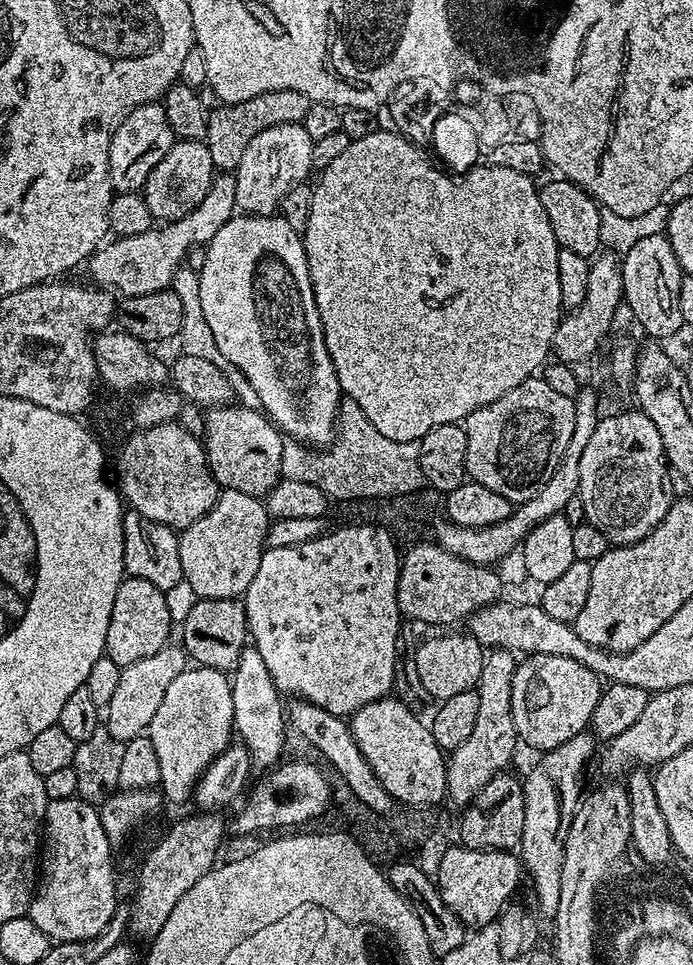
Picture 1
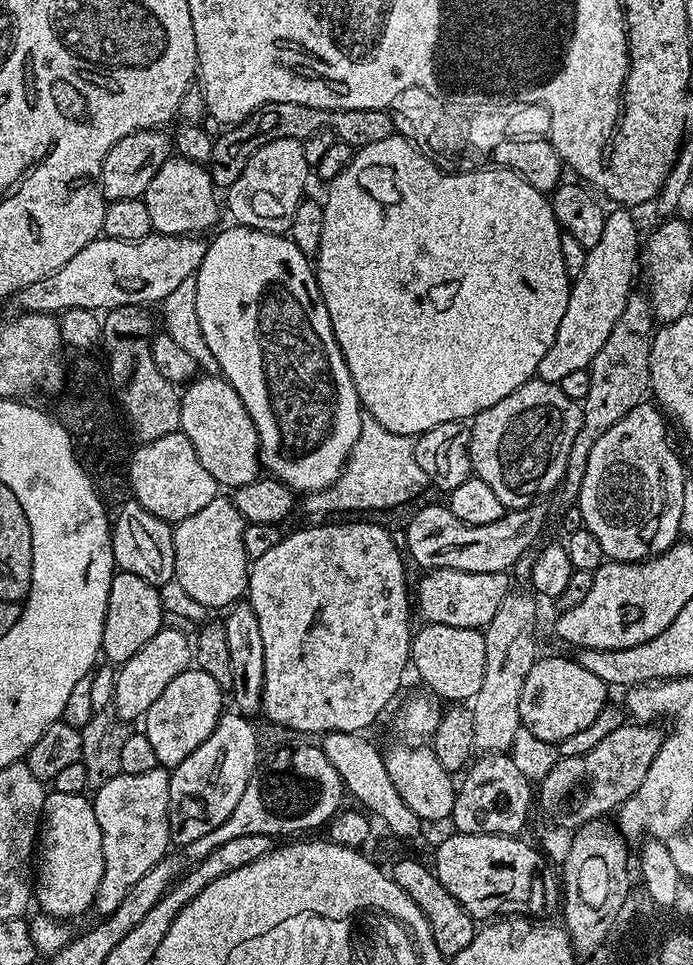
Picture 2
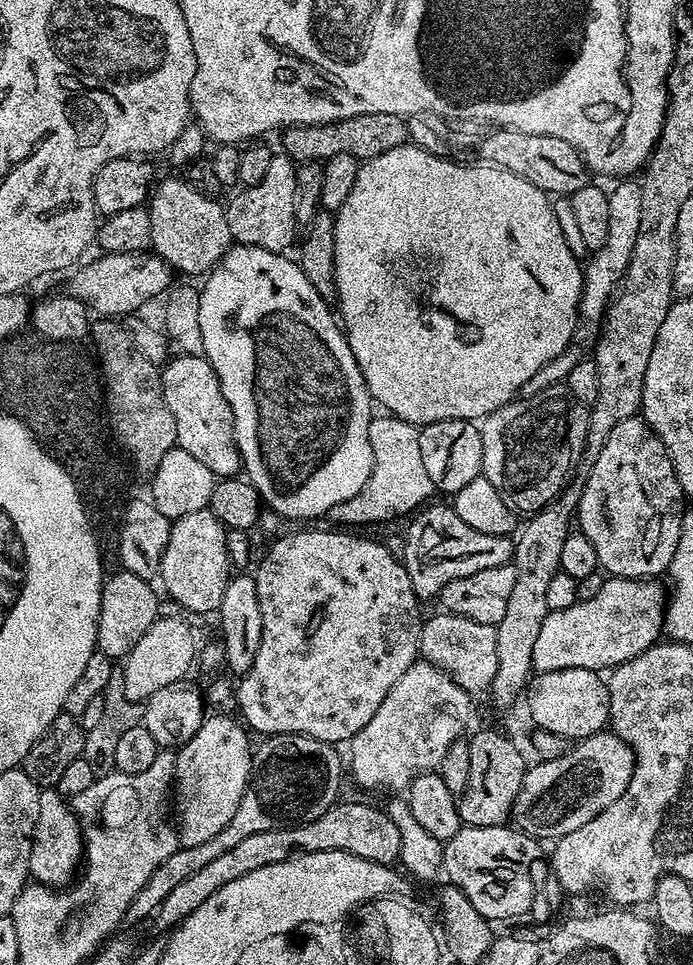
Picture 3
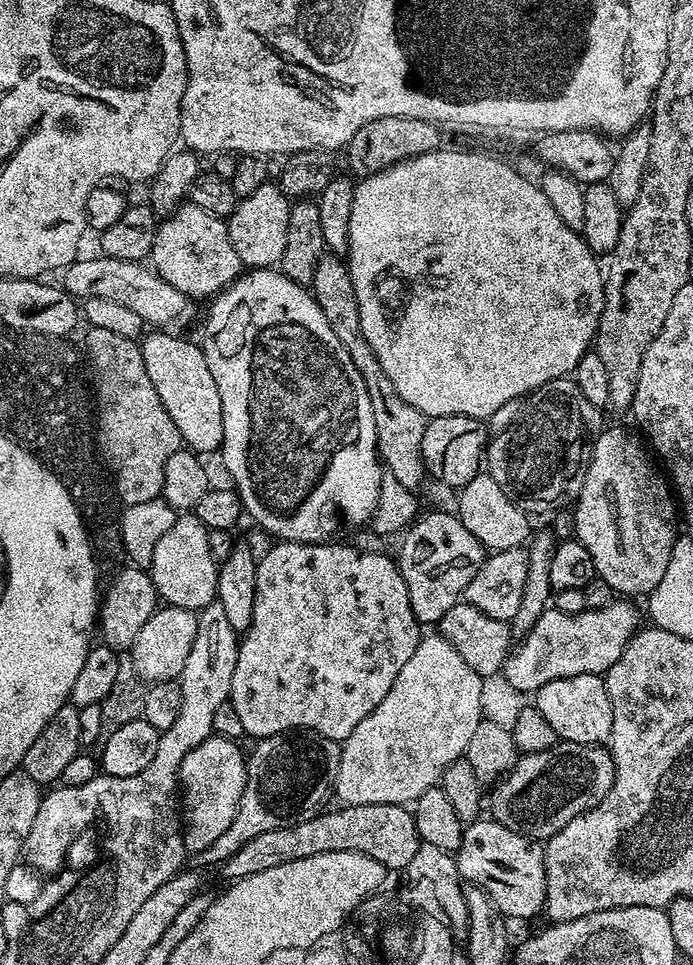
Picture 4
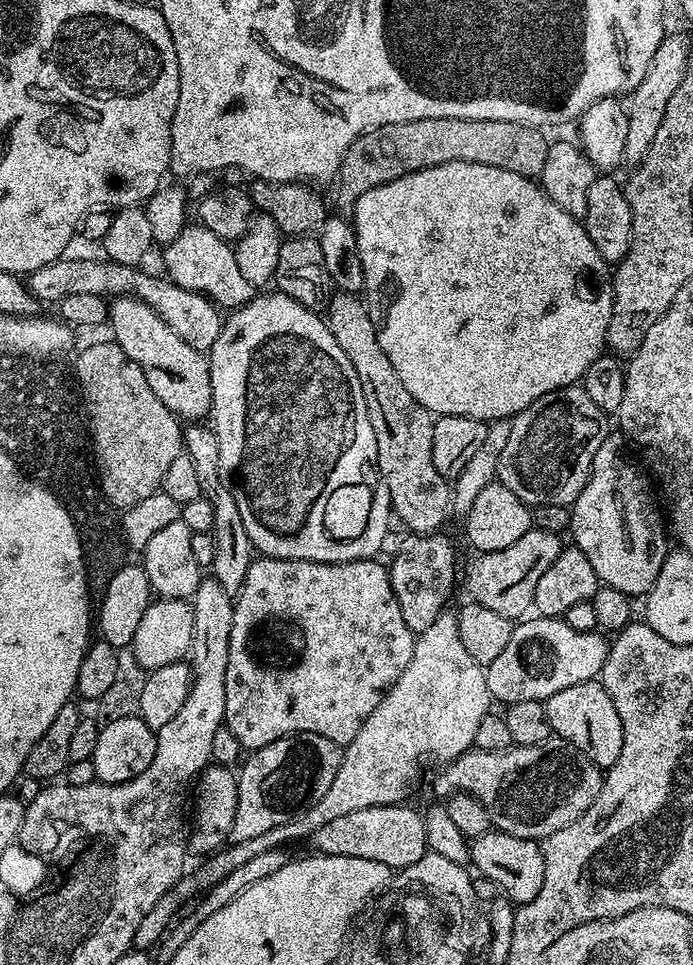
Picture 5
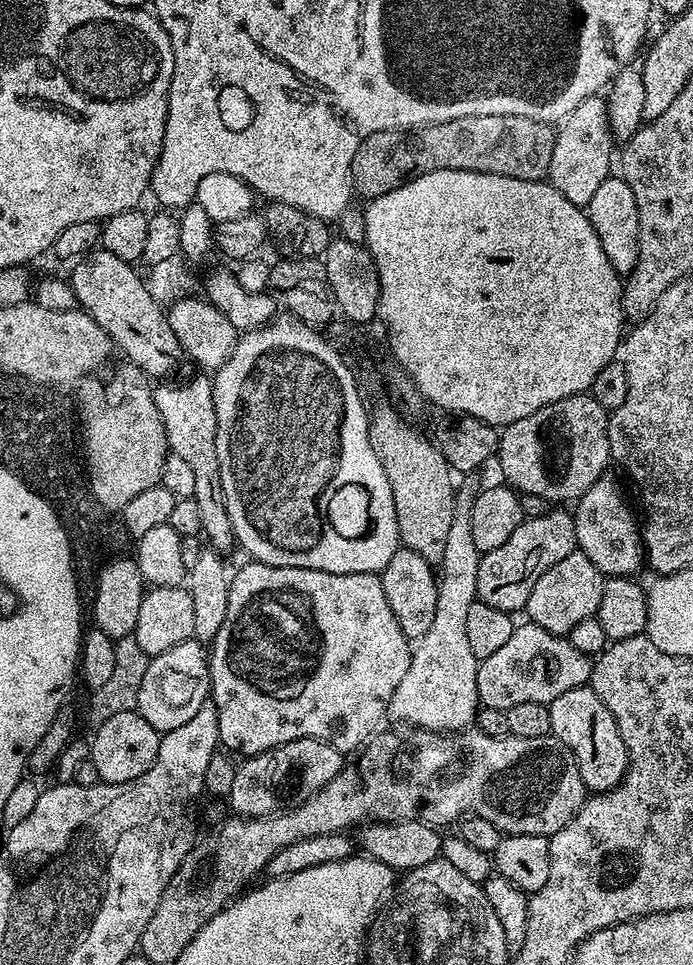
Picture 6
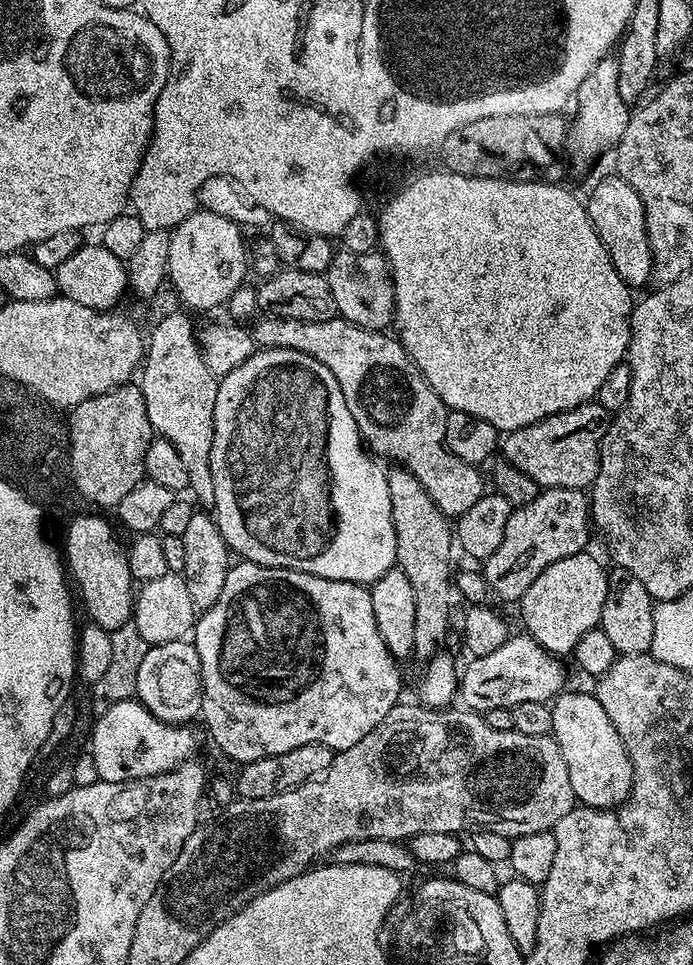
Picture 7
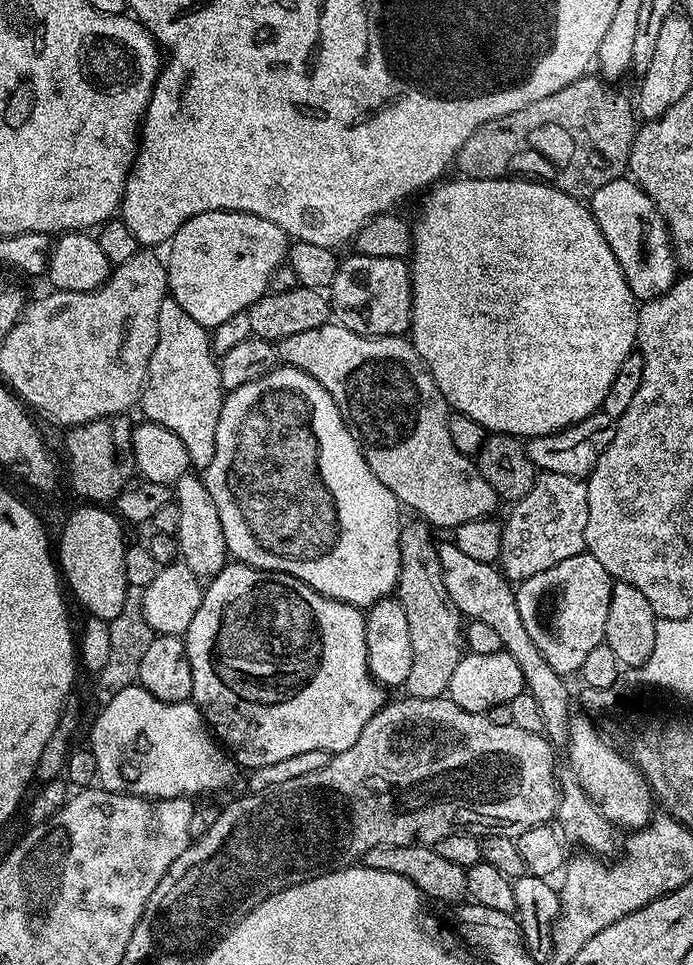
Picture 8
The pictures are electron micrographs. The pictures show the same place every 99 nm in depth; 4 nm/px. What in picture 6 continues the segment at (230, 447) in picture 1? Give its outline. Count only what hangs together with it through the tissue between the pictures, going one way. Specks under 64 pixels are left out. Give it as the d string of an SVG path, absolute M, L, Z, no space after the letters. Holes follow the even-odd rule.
M93 250L79 257L71 265L71 268L70 283L76 295L77 305L87 312L90 318L94 318L94 322L98 322L98 326L102 326L104 333L108 335L119 351L121 348L128 355L125 356L127 363L135 364L137 368L141 368L145 376L149 378L155 378L155 376L160 376L156 378L171 377L168 375L179 366L180 360L185 359L185 354L180 349L178 338L174 338L174 330L170 330L167 311L146 290L144 276L140 272L139 274L136 273L132 269L135 267L129 261L117 258L114 254L103 250Z

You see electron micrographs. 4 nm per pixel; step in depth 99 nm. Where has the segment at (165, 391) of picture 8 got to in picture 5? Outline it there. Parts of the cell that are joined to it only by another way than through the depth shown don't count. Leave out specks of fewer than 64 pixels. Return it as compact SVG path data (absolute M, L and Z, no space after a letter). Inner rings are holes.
M200 422L193 423L183 429L184 452L194 462L198 474L198 486L201 496L205 496L214 506L214 554L210 567L211 579L222 585L222 590L232 597L237 596L242 590L242 584L246 582L246 570L250 570L254 559L254 549L250 538L246 534L246 525L242 522L242 513L238 511L238 502L234 502L234 494L230 486L224 480L224 475L218 466L218 438L211 427Z

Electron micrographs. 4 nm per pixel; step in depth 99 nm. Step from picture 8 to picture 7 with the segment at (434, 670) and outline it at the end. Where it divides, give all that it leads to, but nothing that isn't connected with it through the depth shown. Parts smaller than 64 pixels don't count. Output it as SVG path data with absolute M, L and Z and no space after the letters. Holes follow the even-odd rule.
M399 466L387 469L388 489L390 490L390 514L396 535L396 564L410 578L414 586L414 650L412 656L427 662L441 651L444 639L448 636L448 623L452 620L452 596L454 597L454 567L452 568L452 548L454 552L454 528L449 517L434 506L430 494L407 470Z

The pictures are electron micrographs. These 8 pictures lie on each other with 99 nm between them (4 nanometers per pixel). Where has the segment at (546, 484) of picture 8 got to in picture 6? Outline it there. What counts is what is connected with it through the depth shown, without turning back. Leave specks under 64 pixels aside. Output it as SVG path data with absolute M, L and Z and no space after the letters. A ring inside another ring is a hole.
M549 510L541 516L530 516L520 523L518 530L498 546L498 550L483 553L478 566L478 590L476 595L486 606L494 606L494 610L502 610L509 614L527 609L530 590L534 590L534 582L554 566L554 562L562 562L566 554L577 551L575 538L575 522L573 513Z

